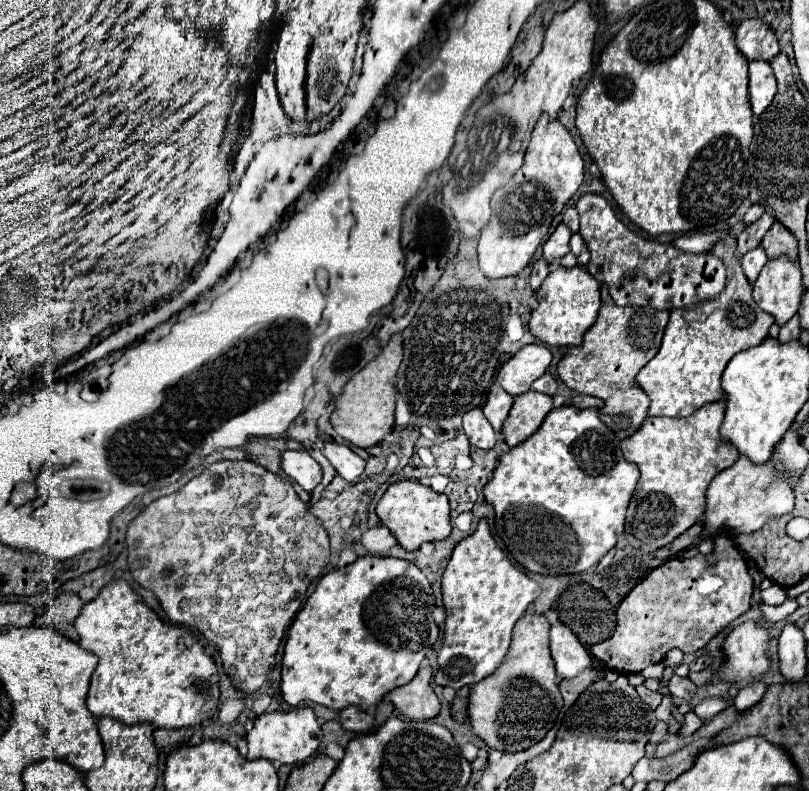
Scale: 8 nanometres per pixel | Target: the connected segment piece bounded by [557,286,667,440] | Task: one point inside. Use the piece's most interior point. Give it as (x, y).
(622, 340)

